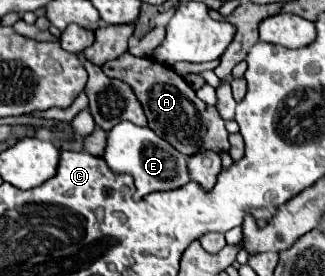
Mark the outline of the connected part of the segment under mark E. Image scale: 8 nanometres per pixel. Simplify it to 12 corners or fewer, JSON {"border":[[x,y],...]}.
{"border":[[150,127],[106,131],[104,161],[136,199],[190,179],[186,157]]}

